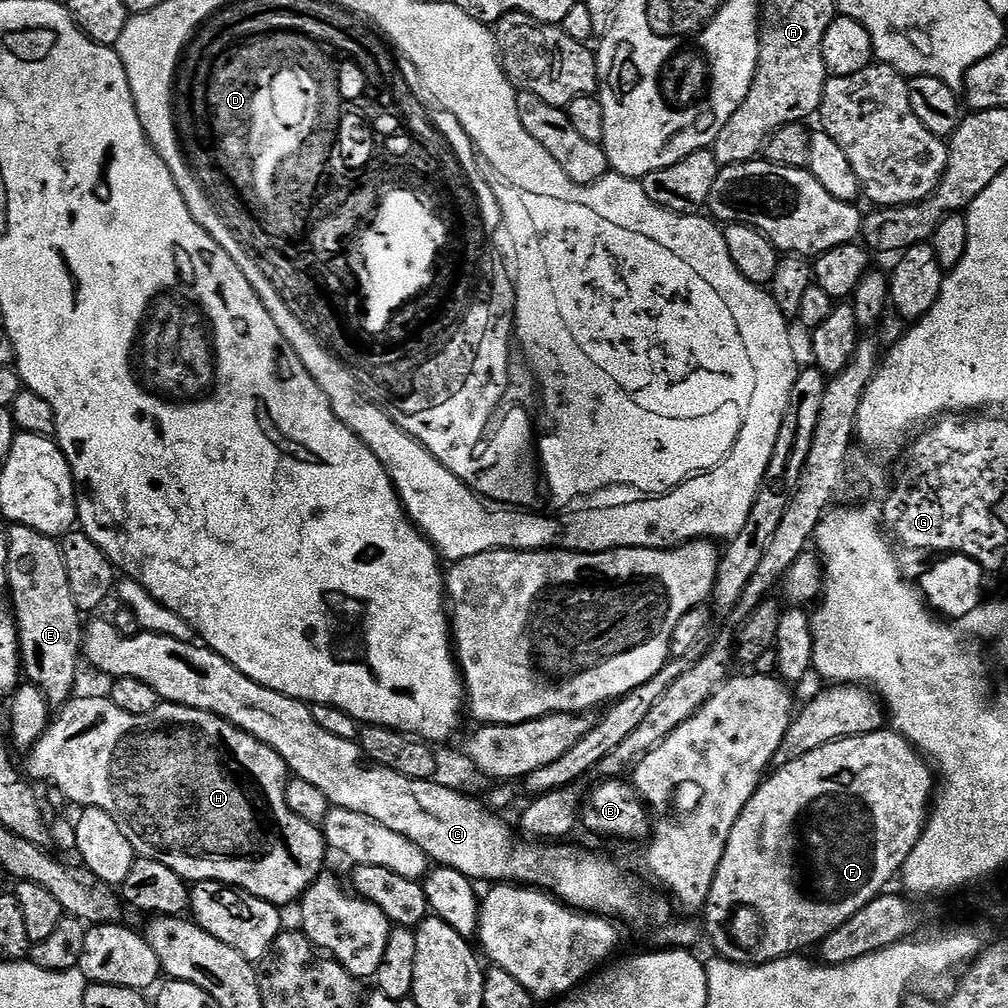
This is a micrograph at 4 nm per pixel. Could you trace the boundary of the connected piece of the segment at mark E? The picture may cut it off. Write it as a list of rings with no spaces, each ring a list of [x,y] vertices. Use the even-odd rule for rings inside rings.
[[[20,524],[9,527],[8,545],[8,590],[20,629],[23,675],[27,683],[37,684],[44,691],[49,705],[63,706],[77,691],[76,671],[82,665],[82,613],[74,606],[74,594],[70,594],[64,555],[53,537]]]

